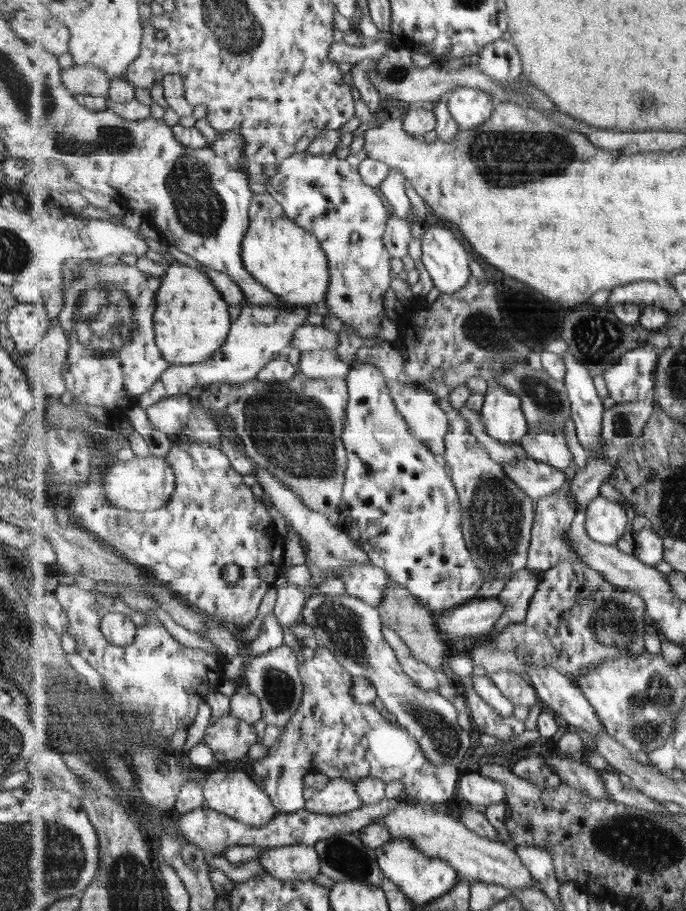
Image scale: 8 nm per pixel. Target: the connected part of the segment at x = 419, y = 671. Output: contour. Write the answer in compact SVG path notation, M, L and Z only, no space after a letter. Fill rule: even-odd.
M383 625L383 631L389 644L396 650L404 671L425 690L436 691L441 686L440 672L435 669L429 670L429 666L415 658L412 650L396 630L393 630L389 625Z

